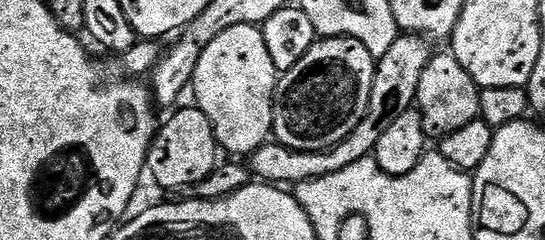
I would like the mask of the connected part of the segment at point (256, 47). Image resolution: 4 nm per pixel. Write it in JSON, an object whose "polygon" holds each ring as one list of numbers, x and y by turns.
{"polygon":[[254,24,230,26,230,30,222,30,218,38,210,42,202,50,196,63,190,85,191,95,196,95,195,107,210,118,210,126,216,135,216,143,221,149,233,152,233,157,247,158,254,150,269,143,272,136,272,99,276,93,278,73,274,61,270,59,270,50,266,50,266,38,263,31]]}

